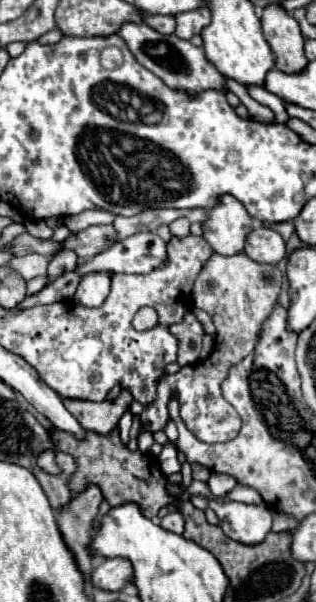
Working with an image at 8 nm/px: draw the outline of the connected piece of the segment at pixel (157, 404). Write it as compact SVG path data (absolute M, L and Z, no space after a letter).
M214 253L210 261L204 265L200 271L194 291L192 291L192 301L196 309L206 311L214 325L216 325L216 343L212 353L188 367L182 367L178 373L168 375L160 381L158 385L158 397L152 405L146 405L142 415L140 415L140 429L158 433L164 431L168 423L168 409L166 409L166 399L170 399L170 393L176 391L182 407L182 419L186 427L196 435L196 439L204 443L224 443L232 441L238 431L240 431L240 415L238 411L224 399L220 391L220 383L228 377L228 367L240 363L240 359L252 355L256 349L256 343L260 339L262 323L272 315L278 295L282 287L282 273L276 265L262 265L248 255L238 253L232 257L224 257Z

